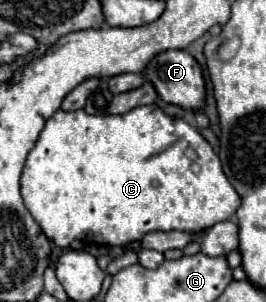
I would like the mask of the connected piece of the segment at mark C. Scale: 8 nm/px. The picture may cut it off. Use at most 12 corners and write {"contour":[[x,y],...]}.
{"contour":[[157,104],[57,110],[21,174],[45,236],[123,246],[235,214]]}

